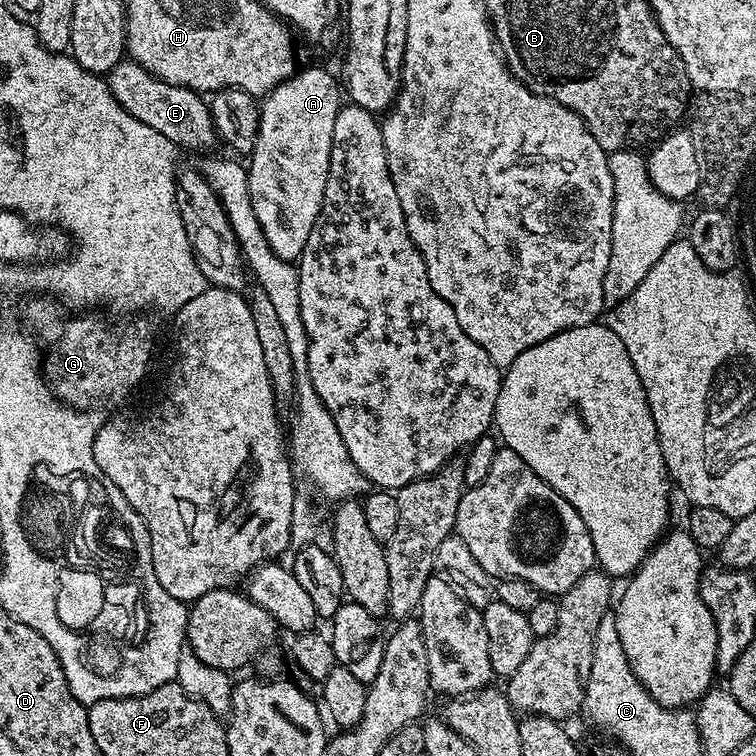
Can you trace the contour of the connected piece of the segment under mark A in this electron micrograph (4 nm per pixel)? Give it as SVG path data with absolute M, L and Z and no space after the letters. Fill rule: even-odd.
M301 67L260 104L258 138L250 154L252 161L246 164L248 203L252 205L251 219L262 228L266 244L283 260L299 261L320 213L330 170L334 118L342 107L338 80L337 84L324 68Z

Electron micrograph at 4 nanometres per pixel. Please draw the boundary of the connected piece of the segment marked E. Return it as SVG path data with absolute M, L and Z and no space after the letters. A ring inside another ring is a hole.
M131 58L116 64L107 75L108 88L115 100L128 114L146 126L153 127L176 147L190 150L208 150L218 142L211 107L191 88L174 86L150 74L145 67Z

